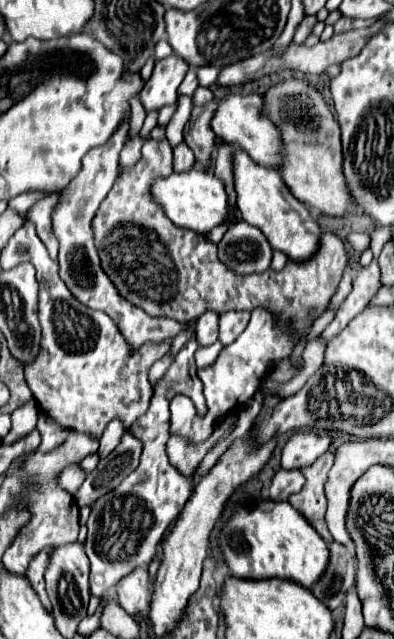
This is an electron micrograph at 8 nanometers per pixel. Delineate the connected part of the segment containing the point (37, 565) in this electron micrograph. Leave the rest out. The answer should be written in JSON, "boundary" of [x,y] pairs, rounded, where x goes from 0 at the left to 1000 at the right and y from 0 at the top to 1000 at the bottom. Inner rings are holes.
{"boundary":[[[112,856],[112,859],[76,878],[76,887],[71,887],[71,894],[66,894],[66,903],[71,903],[76,915],[86,919],[86,925],[96,928],[112,953],[122,953],[122,956],[132,956],[132,950],[127,950],[127,941],[122,941],[122,931],[117,931],[117,919],[112,919],[112,897],[117,897],[117,881],[127,878],[127,862],[132,862],[132,859],[137,859],[137,856]]]}

